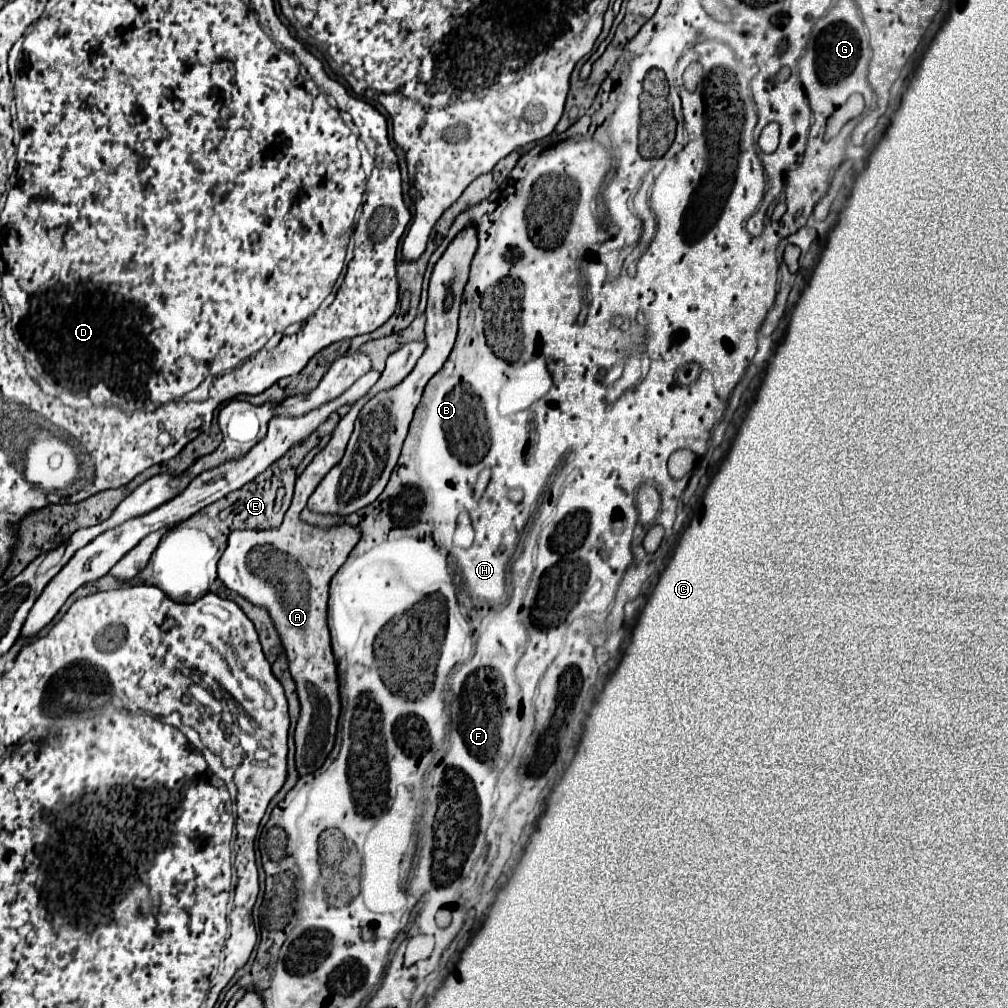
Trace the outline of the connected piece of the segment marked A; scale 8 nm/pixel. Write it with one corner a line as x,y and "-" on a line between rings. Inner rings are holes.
411,341
401,345
387,357
387,367
381,373
379,381
361,401
357,401
357,405
351,406
345,417
341,417
325,449
321,449
307,465
307,469
297,477
295,495
291,507
285,513
283,523
277,529
233,531
227,539
227,549
219,559
219,579
225,583
225,587
237,591
253,605
265,607
271,613
275,629
279,631
283,647
287,651
291,677
297,683
297,693
301,701
301,717
295,729
295,767
299,777
317,771
335,743
341,701
337,663
331,651
331,635
327,624
329,584
331,577
345,563
345,559
361,539
361,531
349,523
339,523
329,529
323,529
301,521
299,513
305,509
309,495
315,491
315,485
335,463
341,461
345,445
353,431
353,423
365,401
375,397
379,391
391,389
399,381
403,381
411,373
423,351
425,341
-
303,655
307,655
307,691
303,691

